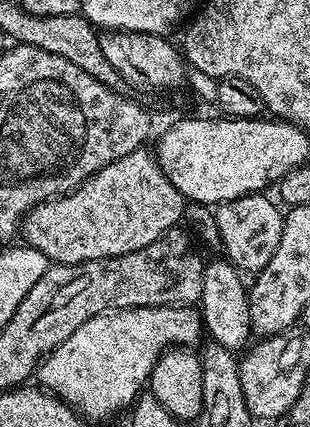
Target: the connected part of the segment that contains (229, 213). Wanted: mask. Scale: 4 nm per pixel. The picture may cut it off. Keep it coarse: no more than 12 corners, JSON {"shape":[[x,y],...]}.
{"shape":[[264,193],[214,211],[219,246],[259,273],[282,241],[285,212]]}

